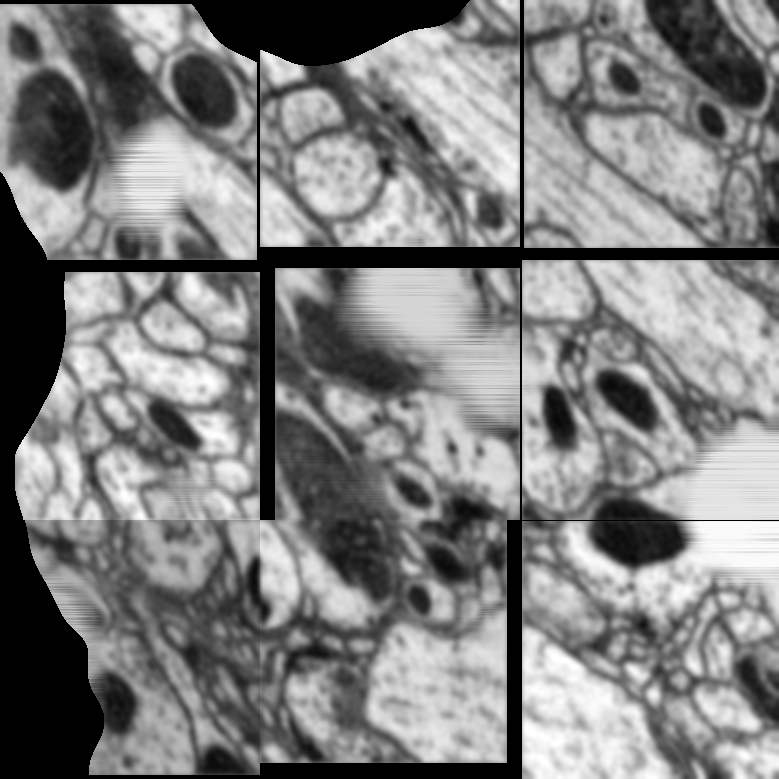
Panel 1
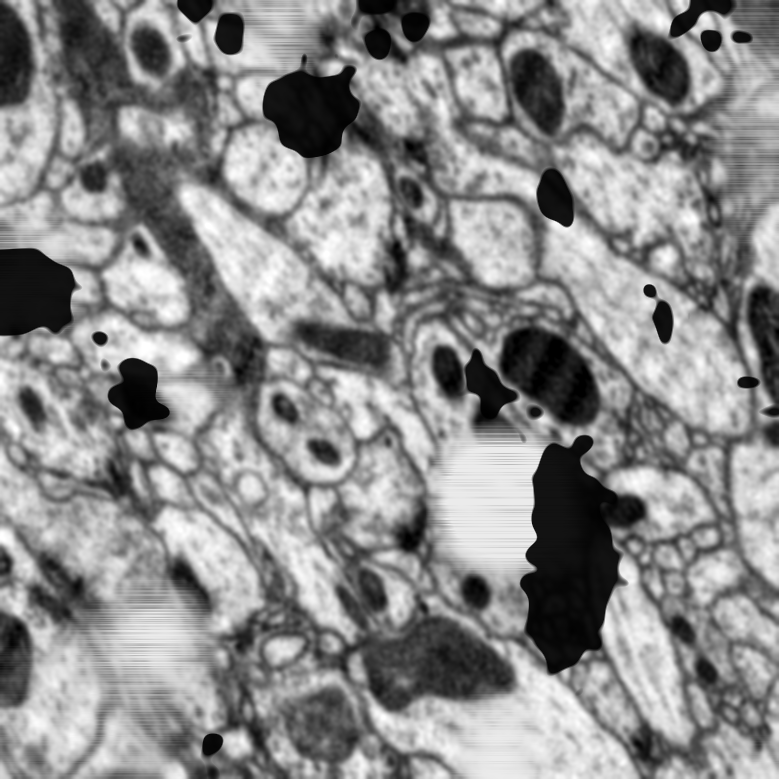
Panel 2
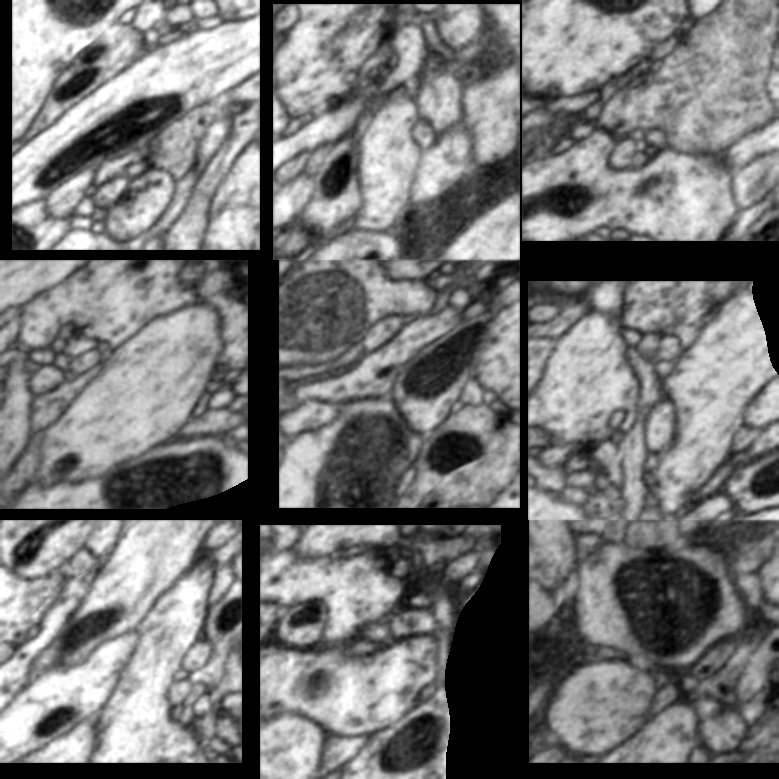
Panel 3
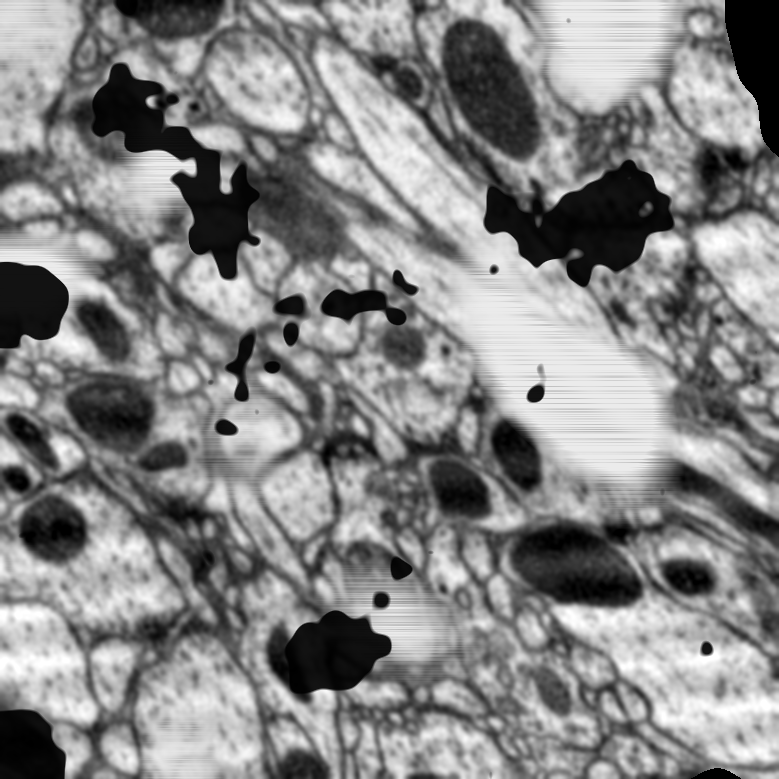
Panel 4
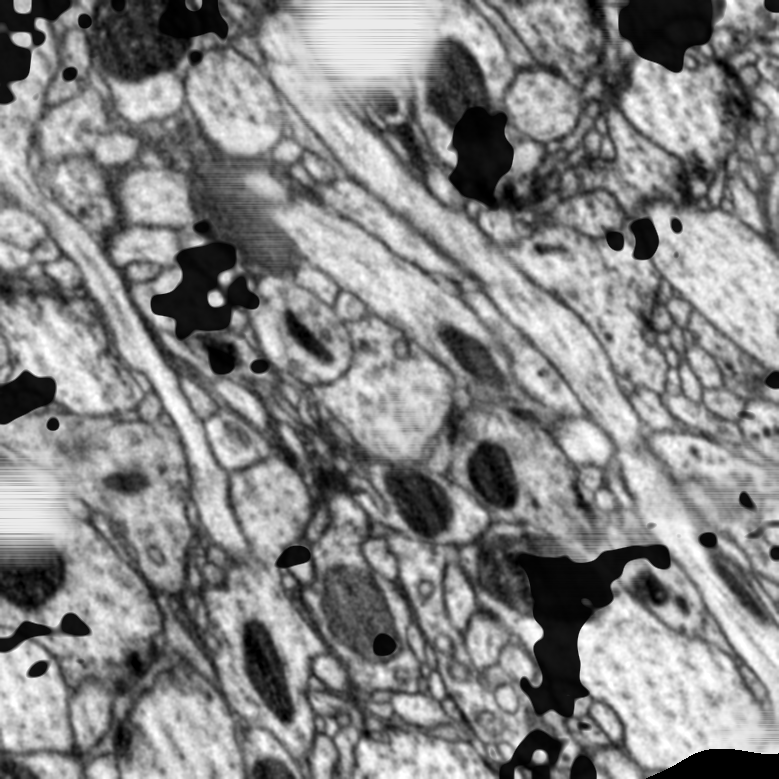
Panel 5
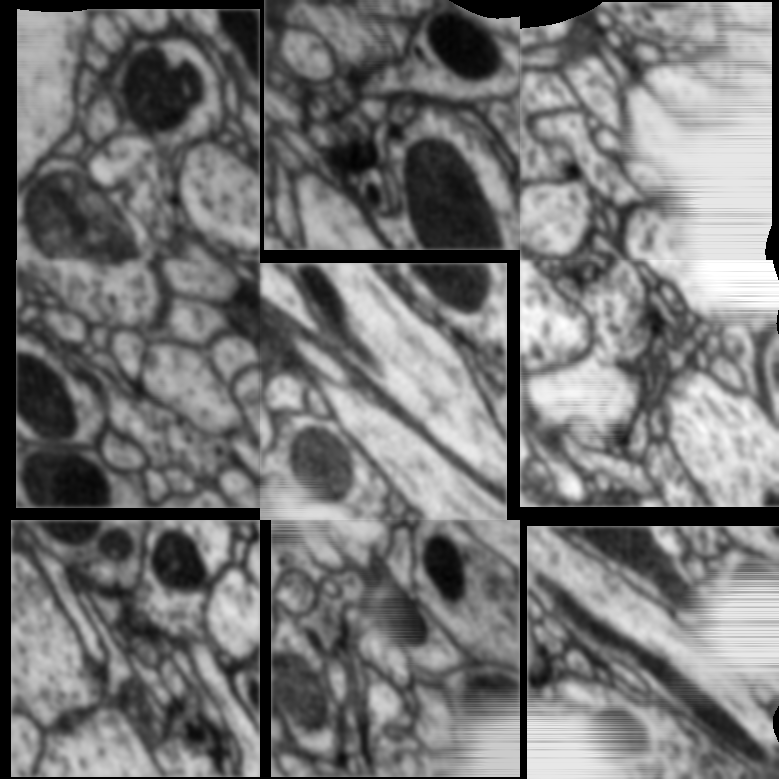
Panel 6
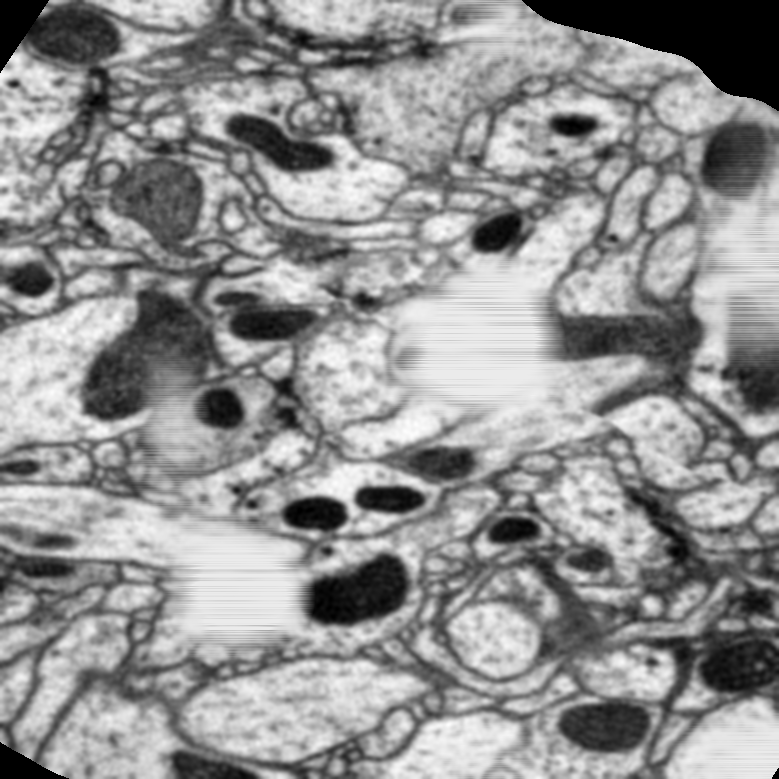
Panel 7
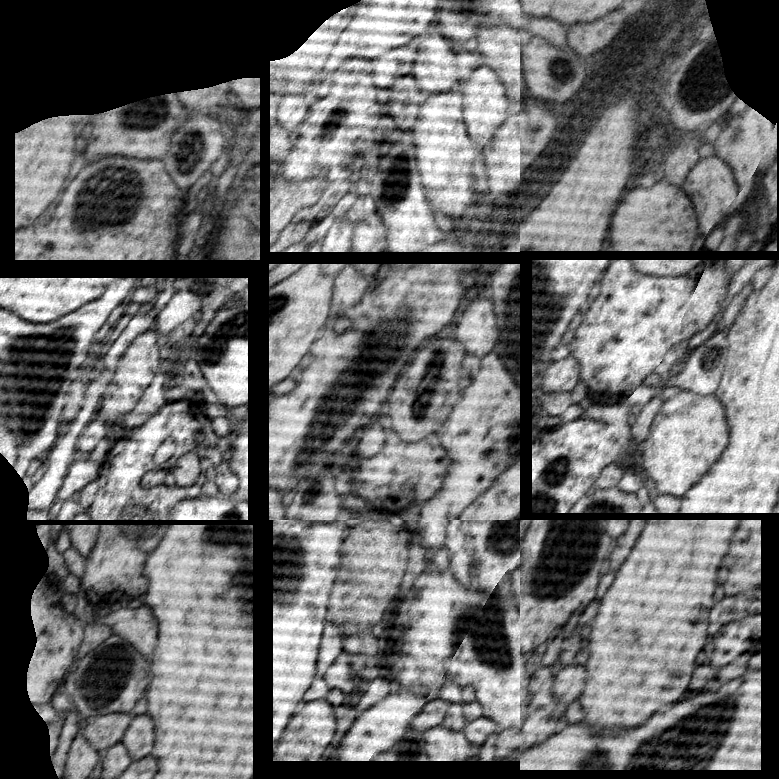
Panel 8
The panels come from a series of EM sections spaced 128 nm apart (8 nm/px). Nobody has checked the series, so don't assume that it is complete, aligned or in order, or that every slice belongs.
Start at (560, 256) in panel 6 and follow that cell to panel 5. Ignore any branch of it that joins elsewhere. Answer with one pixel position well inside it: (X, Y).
(544, 106)

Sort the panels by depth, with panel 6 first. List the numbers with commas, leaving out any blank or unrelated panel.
6, 4, 5, 3, 7, 2, 8, 1

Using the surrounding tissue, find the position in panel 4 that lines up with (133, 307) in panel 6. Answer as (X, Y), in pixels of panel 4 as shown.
(175, 223)

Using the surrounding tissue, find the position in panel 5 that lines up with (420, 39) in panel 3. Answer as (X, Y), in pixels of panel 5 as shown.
(52, 267)

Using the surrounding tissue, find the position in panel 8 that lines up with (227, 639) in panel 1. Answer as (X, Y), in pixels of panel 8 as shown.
(184, 298)

